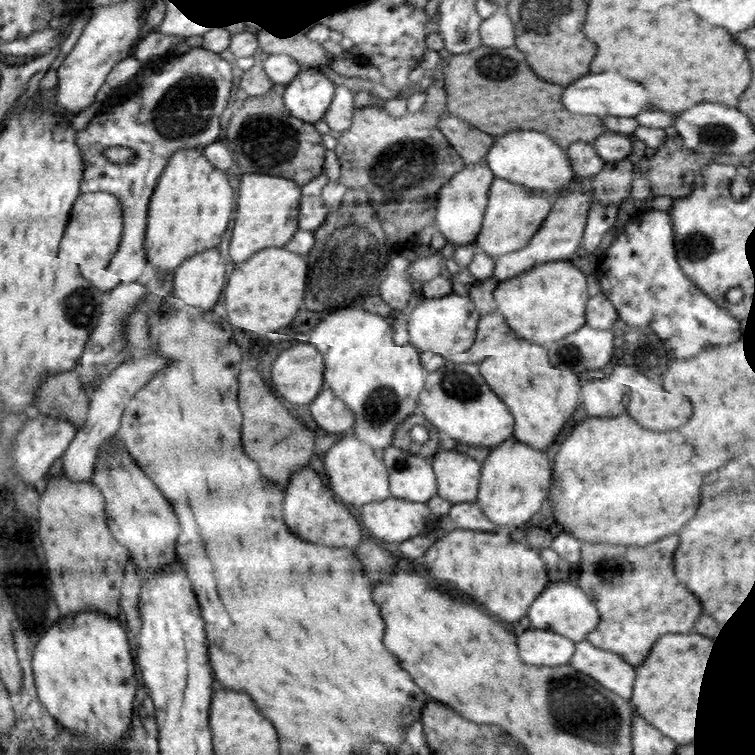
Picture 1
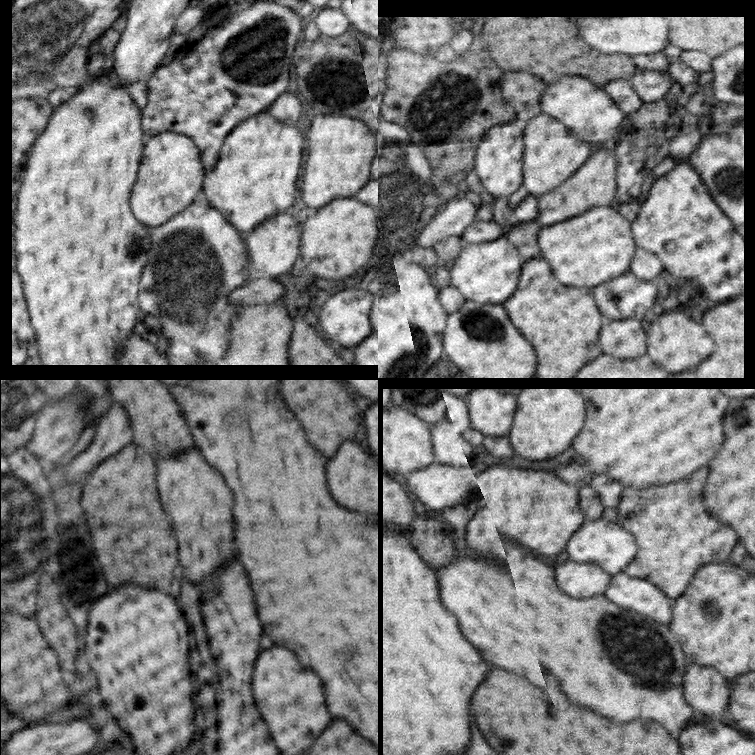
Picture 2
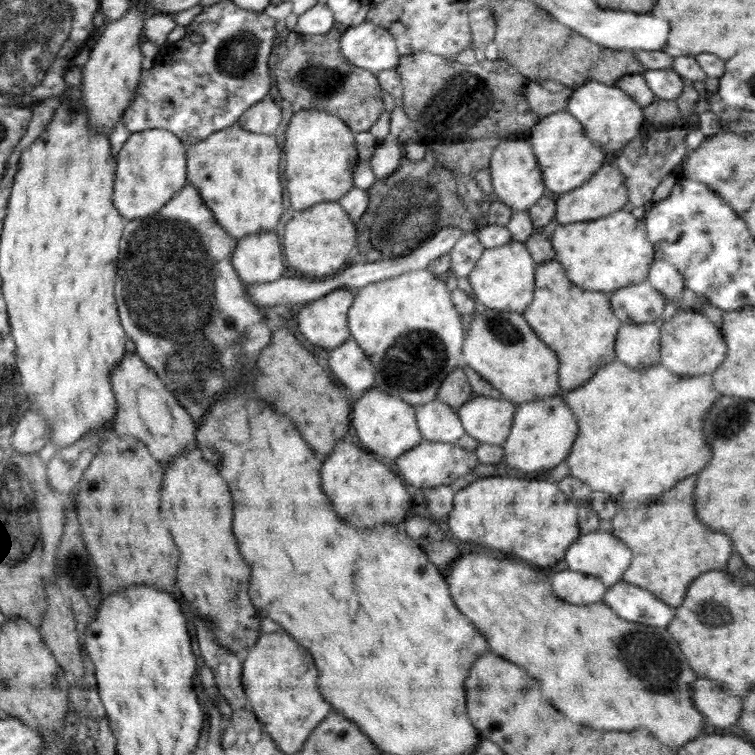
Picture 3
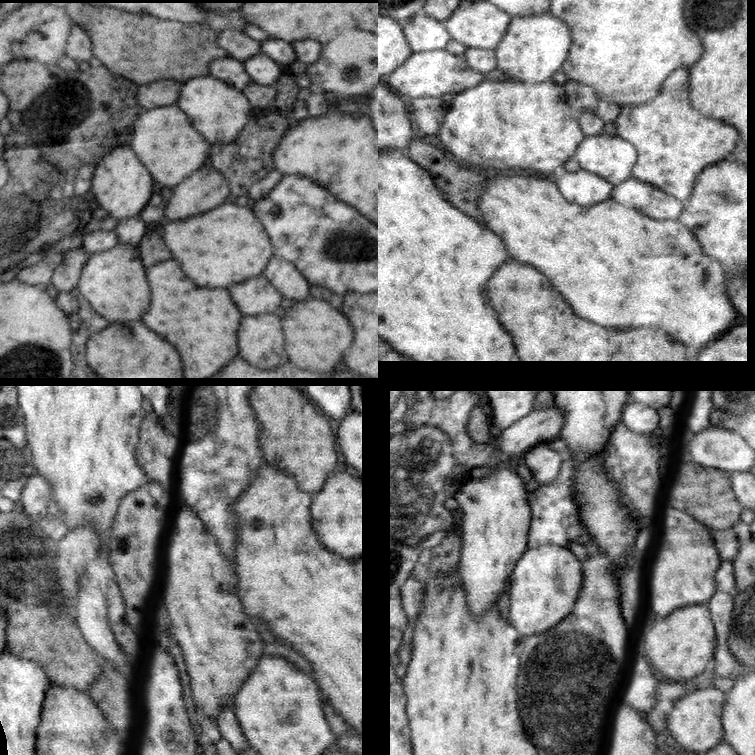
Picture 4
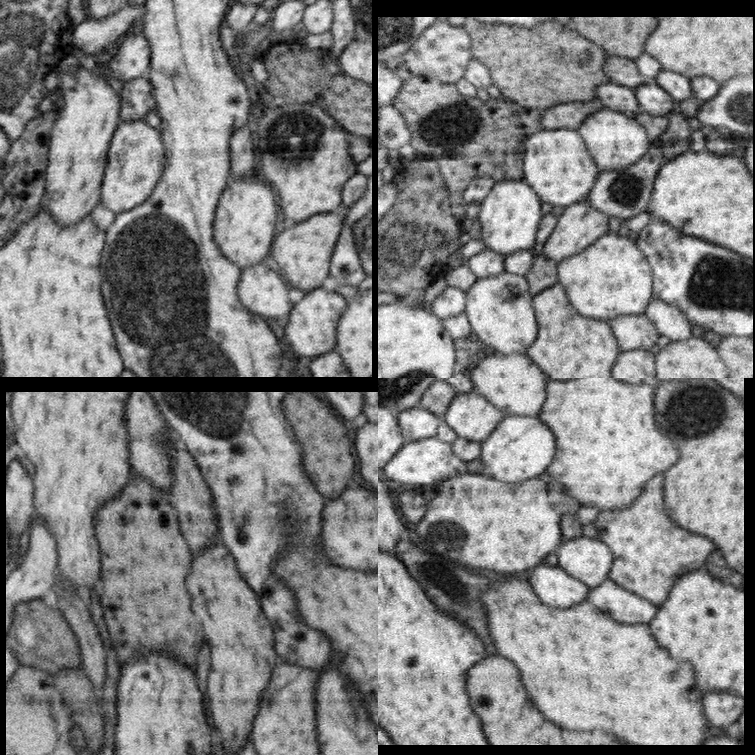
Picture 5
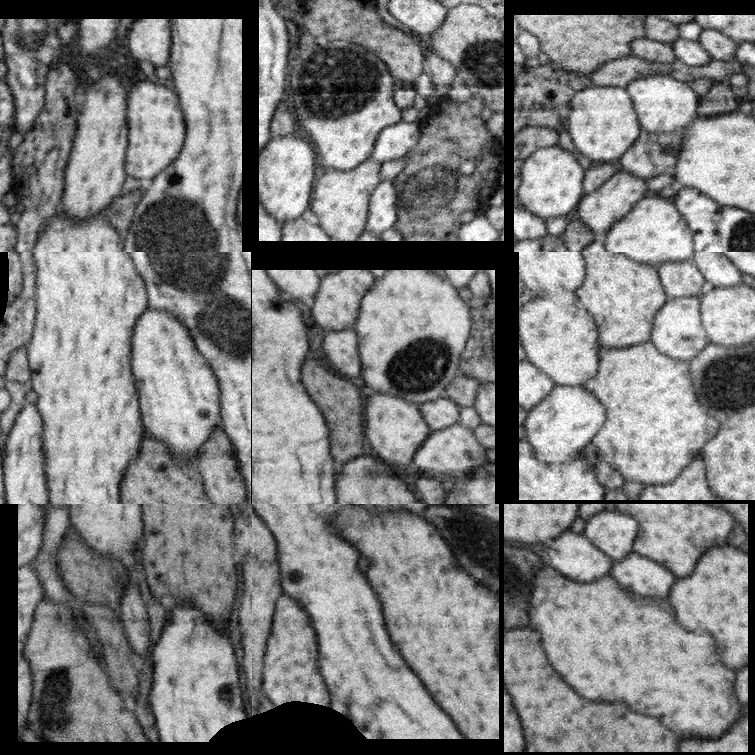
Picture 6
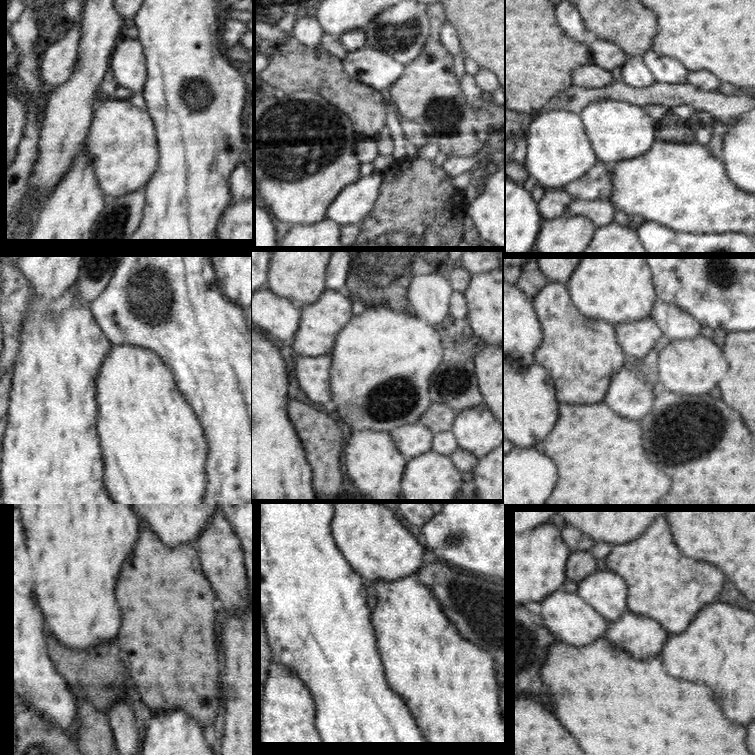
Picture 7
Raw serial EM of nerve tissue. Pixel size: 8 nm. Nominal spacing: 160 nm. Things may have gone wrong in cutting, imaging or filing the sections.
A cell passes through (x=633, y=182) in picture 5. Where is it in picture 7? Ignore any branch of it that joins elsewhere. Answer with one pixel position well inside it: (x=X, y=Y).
(x=597, y=184)

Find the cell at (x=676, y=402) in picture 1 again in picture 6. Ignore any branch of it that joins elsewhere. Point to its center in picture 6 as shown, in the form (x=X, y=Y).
(x=730, y=316)

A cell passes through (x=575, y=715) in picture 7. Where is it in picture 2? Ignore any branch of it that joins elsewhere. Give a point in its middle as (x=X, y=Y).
(x=613, y=660)

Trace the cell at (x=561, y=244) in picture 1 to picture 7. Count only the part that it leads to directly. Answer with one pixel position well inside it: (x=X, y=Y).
(x=562, y=240)

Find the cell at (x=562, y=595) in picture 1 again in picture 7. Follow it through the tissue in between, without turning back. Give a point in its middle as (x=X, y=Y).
(x=606, y=592)

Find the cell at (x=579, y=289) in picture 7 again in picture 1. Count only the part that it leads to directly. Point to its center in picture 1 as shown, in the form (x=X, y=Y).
(x=549, y=303)

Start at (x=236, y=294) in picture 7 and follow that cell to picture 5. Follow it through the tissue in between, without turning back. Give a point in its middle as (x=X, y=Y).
(x=245, y=219)

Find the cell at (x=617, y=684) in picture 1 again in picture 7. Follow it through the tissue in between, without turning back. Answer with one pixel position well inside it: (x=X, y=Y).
(x=641, y=637)

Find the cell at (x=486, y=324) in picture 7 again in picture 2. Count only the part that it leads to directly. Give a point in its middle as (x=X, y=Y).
(x=485, y=272)

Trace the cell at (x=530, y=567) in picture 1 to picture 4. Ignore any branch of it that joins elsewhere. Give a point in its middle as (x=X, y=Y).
(x=517, y=126)

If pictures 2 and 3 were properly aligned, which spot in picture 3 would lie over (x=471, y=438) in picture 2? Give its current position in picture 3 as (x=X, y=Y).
(x=471, y=442)

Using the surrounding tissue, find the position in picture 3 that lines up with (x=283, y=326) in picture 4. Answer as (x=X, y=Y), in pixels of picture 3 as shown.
(x=660, y=341)

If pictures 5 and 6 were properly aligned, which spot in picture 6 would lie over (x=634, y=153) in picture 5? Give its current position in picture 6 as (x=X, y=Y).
(x=680, y=112)

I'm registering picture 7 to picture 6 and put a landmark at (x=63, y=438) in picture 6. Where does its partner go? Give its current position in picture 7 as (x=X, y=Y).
(x=39, y=498)

